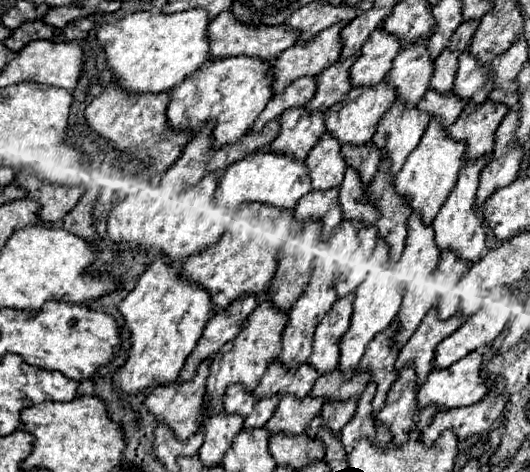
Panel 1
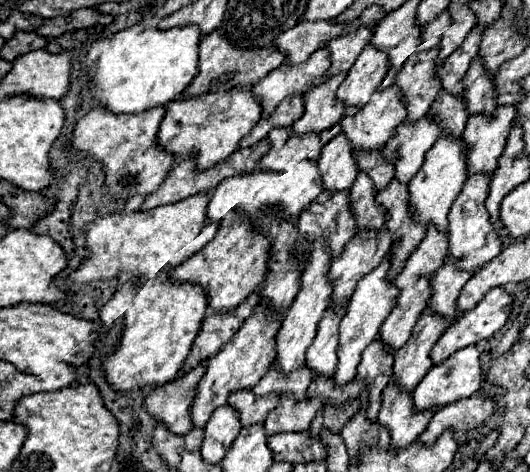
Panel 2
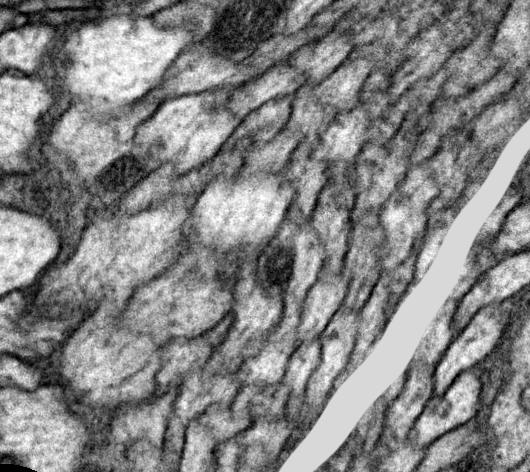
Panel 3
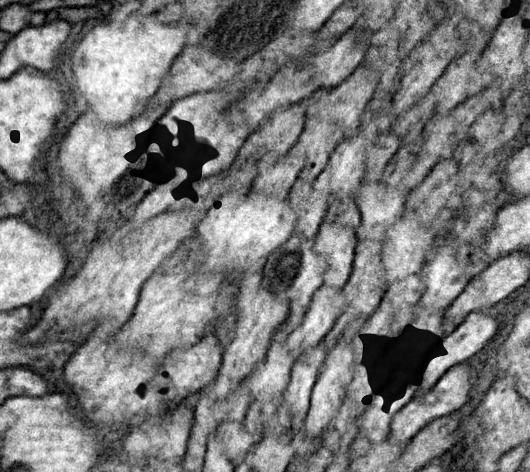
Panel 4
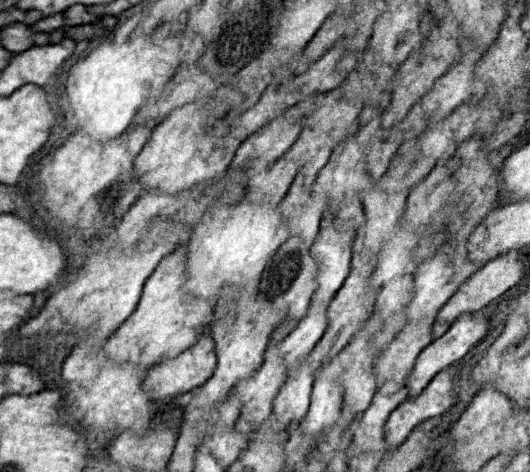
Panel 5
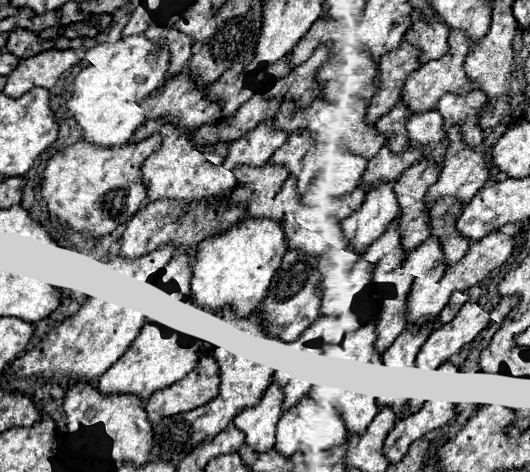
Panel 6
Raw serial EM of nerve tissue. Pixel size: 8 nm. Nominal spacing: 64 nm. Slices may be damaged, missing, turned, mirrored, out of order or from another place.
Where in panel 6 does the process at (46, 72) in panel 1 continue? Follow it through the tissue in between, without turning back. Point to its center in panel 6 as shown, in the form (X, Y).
(41, 71)

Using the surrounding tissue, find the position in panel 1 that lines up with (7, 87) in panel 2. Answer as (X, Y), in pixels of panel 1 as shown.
(10, 76)

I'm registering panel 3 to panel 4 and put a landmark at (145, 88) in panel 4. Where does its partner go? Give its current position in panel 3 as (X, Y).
(134, 91)

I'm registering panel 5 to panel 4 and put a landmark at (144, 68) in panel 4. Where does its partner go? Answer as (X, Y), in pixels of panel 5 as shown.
(148, 78)

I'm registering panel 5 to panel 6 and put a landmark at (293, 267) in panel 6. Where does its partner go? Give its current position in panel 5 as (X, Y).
(283, 265)

